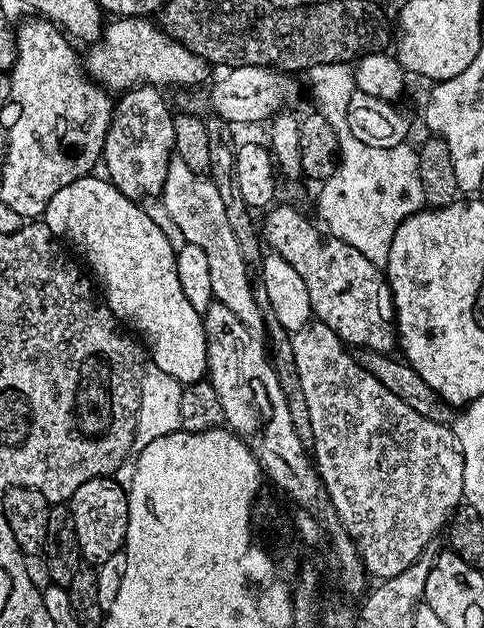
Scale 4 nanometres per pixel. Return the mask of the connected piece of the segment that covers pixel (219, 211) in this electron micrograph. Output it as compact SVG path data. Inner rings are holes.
M174 159L166 171L163 201L169 219L184 236L183 240L206 251L213 298L219 304L230 307L230 311L234 311L234 315L238 315L242 323L259 326L262 321L262 308L260 309L261 302L256 296L254 280L252 281L251 275L248 274L250 266L242 255L242 247L230 227L230 219L226 219L226 208L222 205L221 196L218 195L214 183L207 176L190 171L186 163Z

